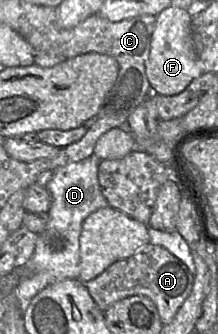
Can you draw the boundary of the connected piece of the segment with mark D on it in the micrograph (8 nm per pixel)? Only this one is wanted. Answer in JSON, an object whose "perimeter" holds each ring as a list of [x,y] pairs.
{"perimeter":[[[94,154],[82,161],[73,162],[54,171],[53,178],[47,183],[52,202],[48,210],[48,222],[42,233],[39,234],[34,254],[23,269],[18,286],[16,287],[16,299],[21,311],[28,309],[32,299],[47,286],[64,279],[78,279],[80,273],[80,246],[79,237],[84,220],[100,208],[109,206],[104,197],[98,180],[99,160]]]}

